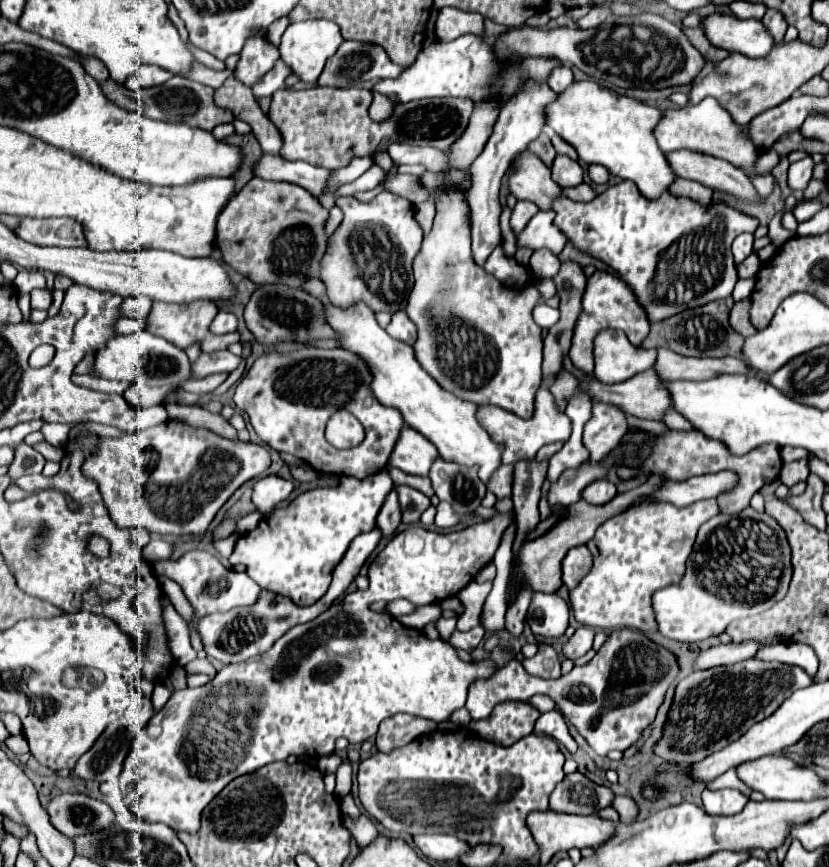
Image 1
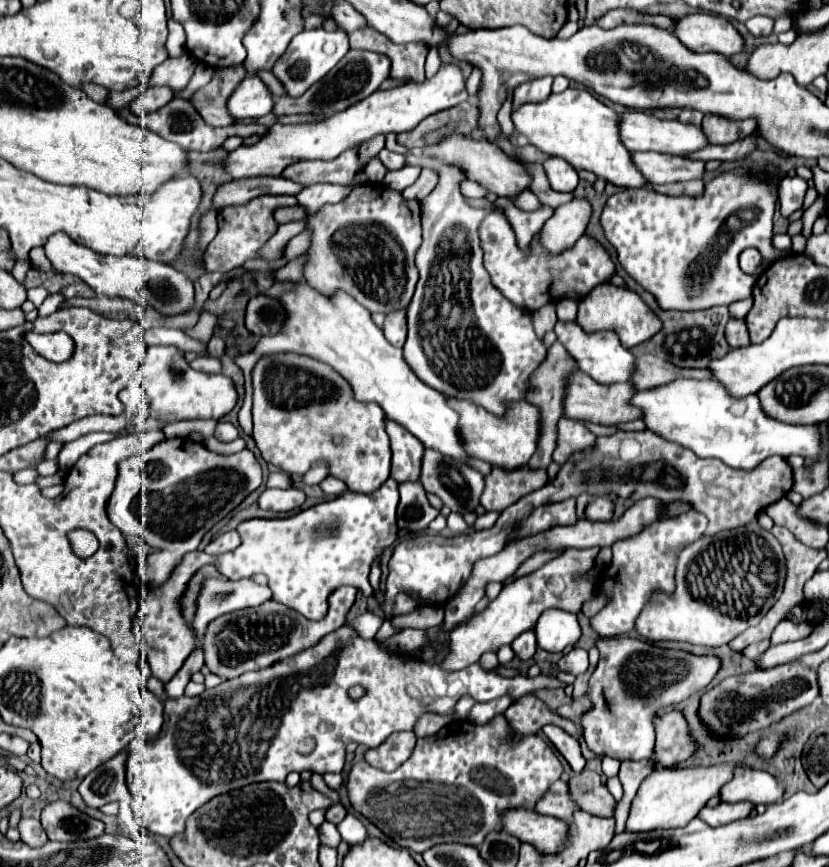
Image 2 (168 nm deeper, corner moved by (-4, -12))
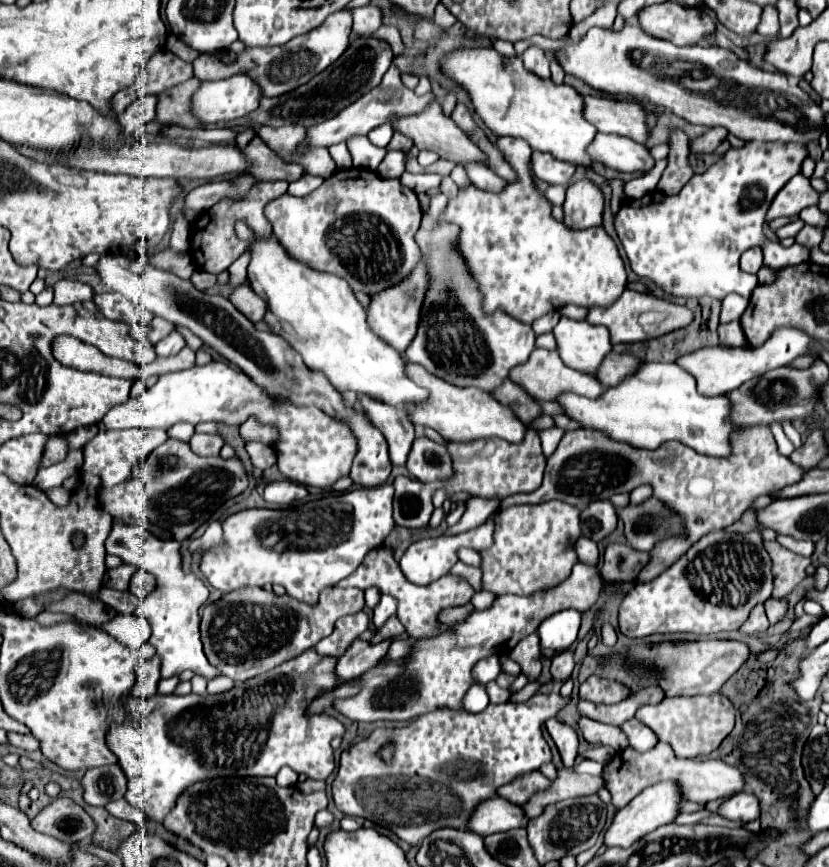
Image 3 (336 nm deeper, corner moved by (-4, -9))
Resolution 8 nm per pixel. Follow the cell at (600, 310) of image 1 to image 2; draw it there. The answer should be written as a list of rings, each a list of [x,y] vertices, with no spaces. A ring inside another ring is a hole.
[[[603,283],[597,285],[589,295],[583,297],[583,301],[579,303],[579,315],[577,315],[577,323],[583,327],[583,331],[601,331],[601,329],[609,329],[615,331],[619,335],[619,341],[625,349],[631,349],[647,339],[651,339],[655,333],[661,331],[663,323],[659,321],[659,317],[647,307],[647,303],[631,289],[621,289],[615,287],[611,283]]]

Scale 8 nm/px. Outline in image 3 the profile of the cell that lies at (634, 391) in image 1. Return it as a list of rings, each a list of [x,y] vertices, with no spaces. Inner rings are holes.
[[[535,348],[525,364],[515,366],[511,370],[509,378],[515,384],[525,386],[525,390],[531,396],[535,396],[537,400],[545,400],[545,402],[559,402],[559,396],[565,392],[573,392],[573,394],[587,396],[587,398],[599,398],[605,392],[605,388],[601,386],[599,380],[595,380],[593,374],[579,374],[577,370],[565,366],[555,350],[551,352],[551,350],[543,350],[543,348]]]

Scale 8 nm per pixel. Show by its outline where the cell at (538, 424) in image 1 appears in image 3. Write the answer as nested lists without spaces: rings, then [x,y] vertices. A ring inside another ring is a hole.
[[[407,364],[407,372],[409,378],[413,378],[413,382],[429,390],[429,400],[425,402],[425,406],[409,406],[409,418],[413,424],[433,428],[449,442],[475,442],[479,438],[503,438],[513,444],[523,442],[527,426],[515,416],[515,412],[509,406],[497,402],[493,394],[477,388],[451,386],[445,380],[425,372],[419,364]]]

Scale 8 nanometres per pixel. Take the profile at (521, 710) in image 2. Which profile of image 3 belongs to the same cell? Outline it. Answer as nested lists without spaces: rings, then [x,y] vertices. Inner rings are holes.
[[[579,718],[579,730],[583,734],[583,738],[589,744],[607,744],[615,750],[623,750],[627,740],[625,734],[617,728],[617,726],[609,726],[609,724],[601,724],[597,720],[589,720],[589,718]]]

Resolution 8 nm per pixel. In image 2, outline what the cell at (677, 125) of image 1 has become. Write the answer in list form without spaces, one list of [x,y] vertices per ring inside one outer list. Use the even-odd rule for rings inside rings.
[[[631,111],[619,115],[619,133],[621,141],[629,151],[657,151],[657,153],[669,153],[669,155],[687,155],[707,145],[707,137],[701,127],[685,125],[681,121],[663,121],[657,119],[651,113],[643,111]]]

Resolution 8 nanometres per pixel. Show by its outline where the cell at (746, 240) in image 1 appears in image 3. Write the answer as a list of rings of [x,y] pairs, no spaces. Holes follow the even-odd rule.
[[[755,246],[749,248],[743,256],[741,256],[741,270],[749,272],[749,274],[757,274],[763,268],[763,252]]]

